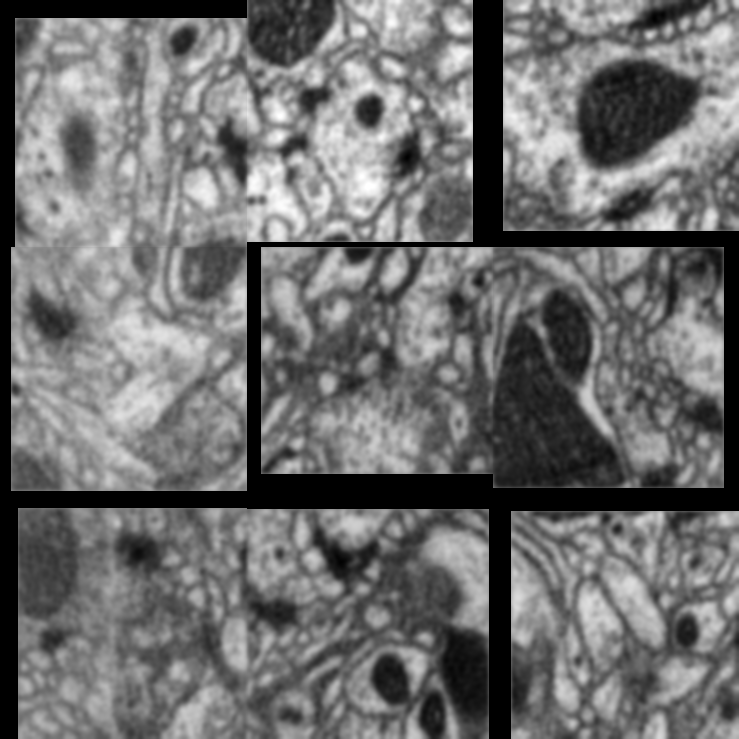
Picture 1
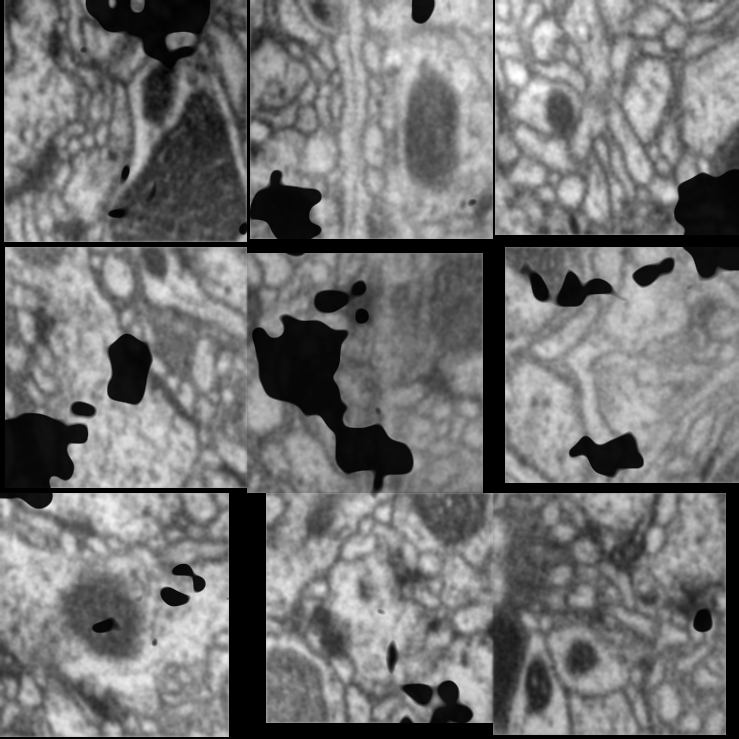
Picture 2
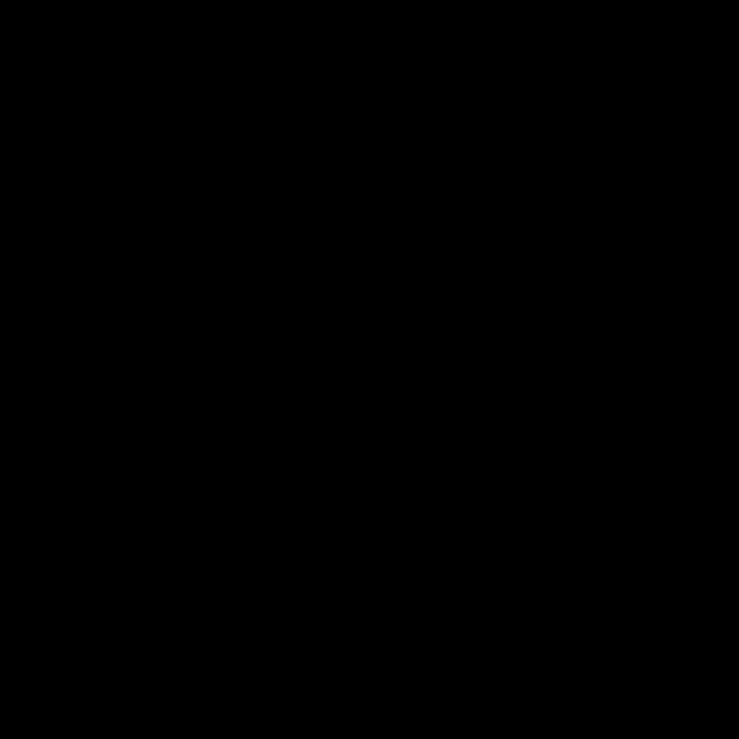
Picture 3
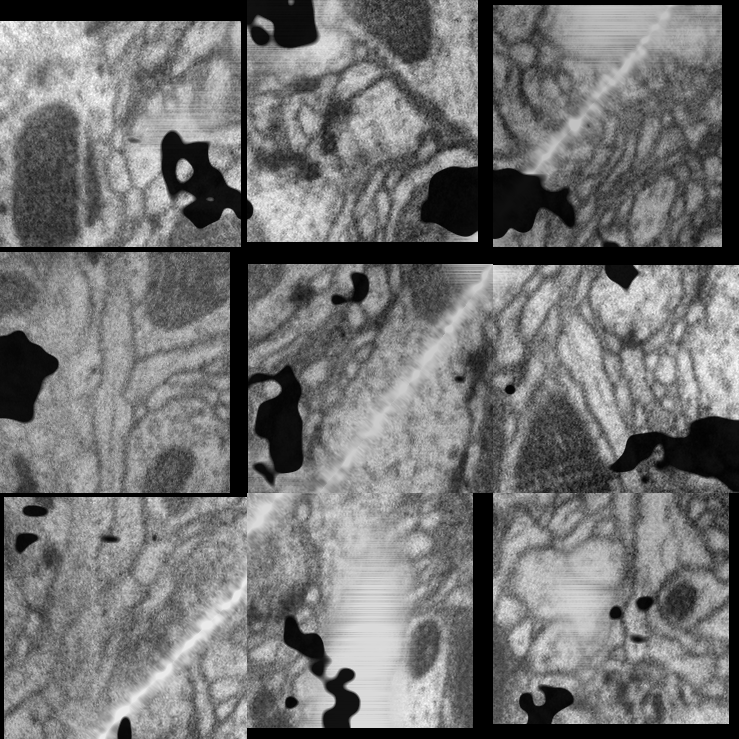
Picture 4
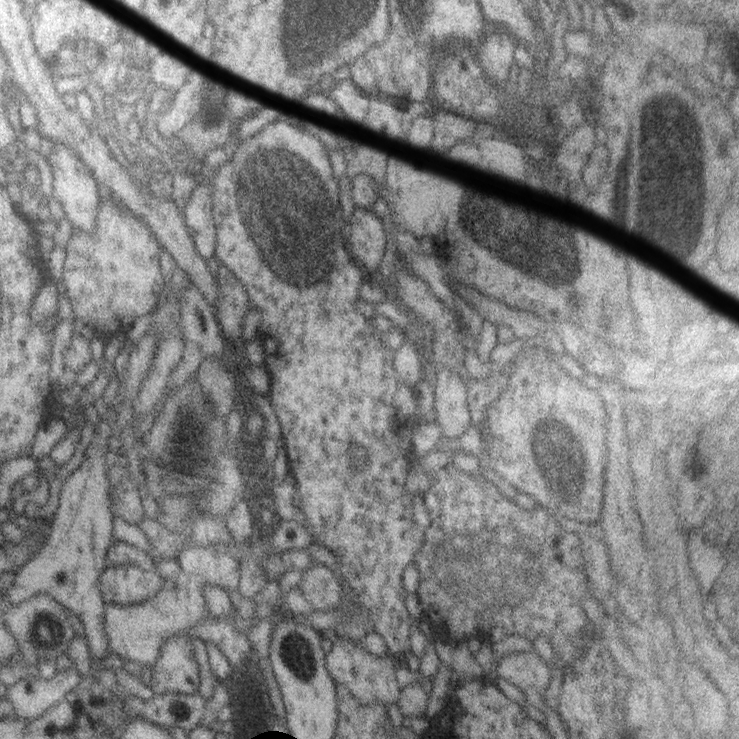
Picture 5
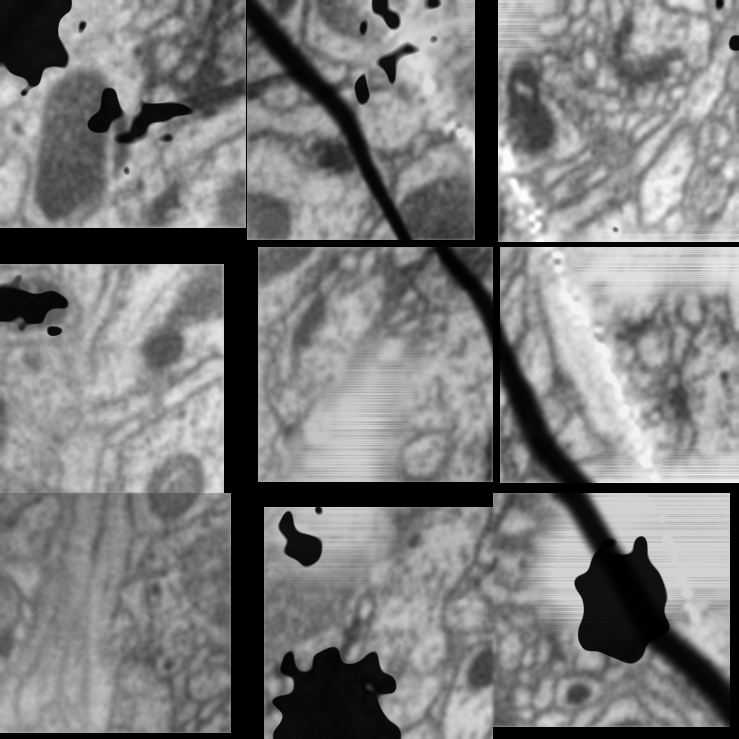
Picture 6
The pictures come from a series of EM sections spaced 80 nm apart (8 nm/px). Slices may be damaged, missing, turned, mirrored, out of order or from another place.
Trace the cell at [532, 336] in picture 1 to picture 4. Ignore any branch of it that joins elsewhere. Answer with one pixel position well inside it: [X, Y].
[561, 467]

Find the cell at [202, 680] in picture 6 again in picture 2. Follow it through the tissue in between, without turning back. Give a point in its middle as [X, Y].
[261, 409]

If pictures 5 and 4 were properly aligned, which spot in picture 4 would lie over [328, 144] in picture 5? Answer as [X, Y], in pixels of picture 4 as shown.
[398, 169]

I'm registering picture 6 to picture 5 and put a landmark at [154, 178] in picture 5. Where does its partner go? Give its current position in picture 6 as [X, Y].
[577, 187]

